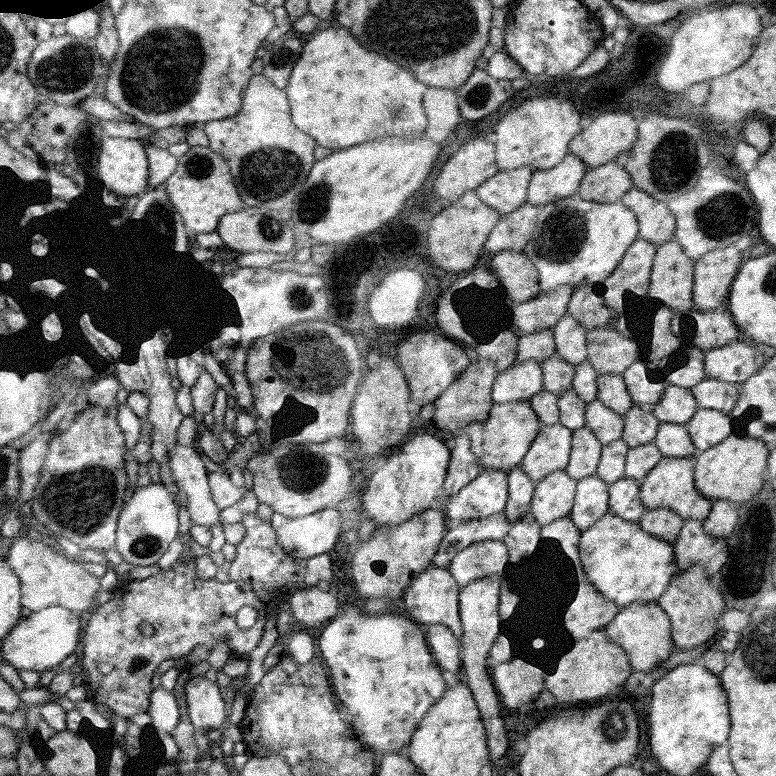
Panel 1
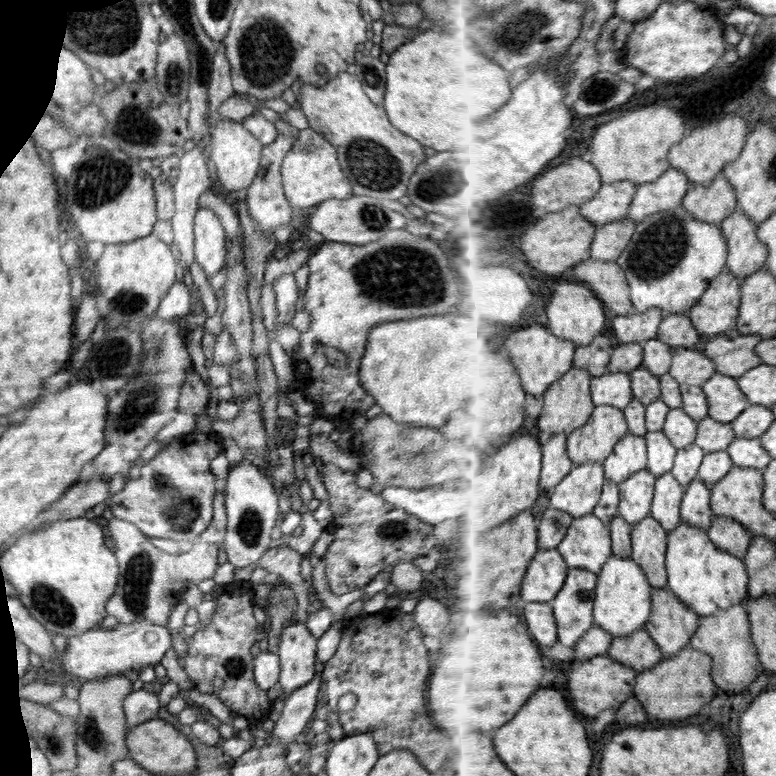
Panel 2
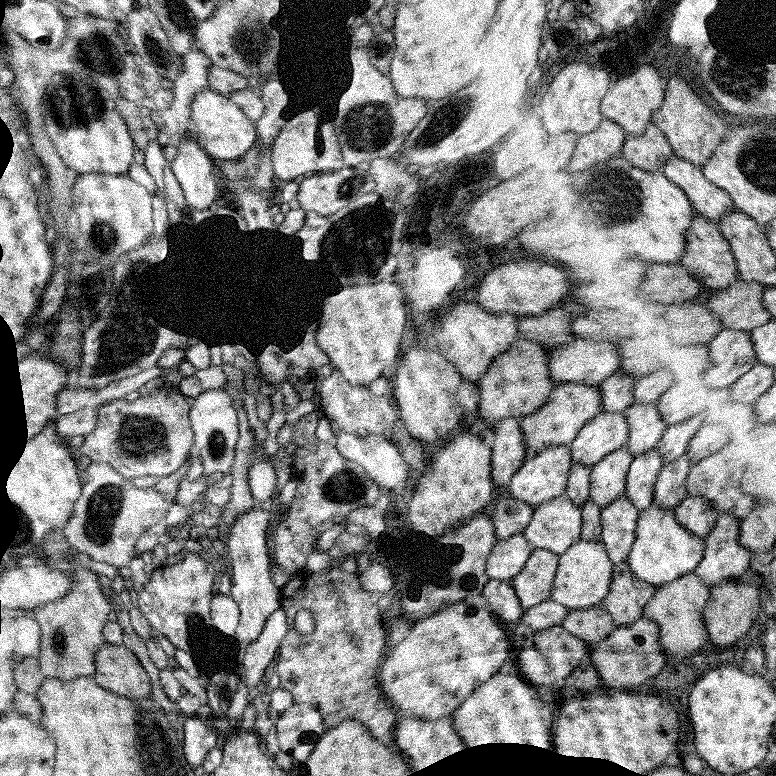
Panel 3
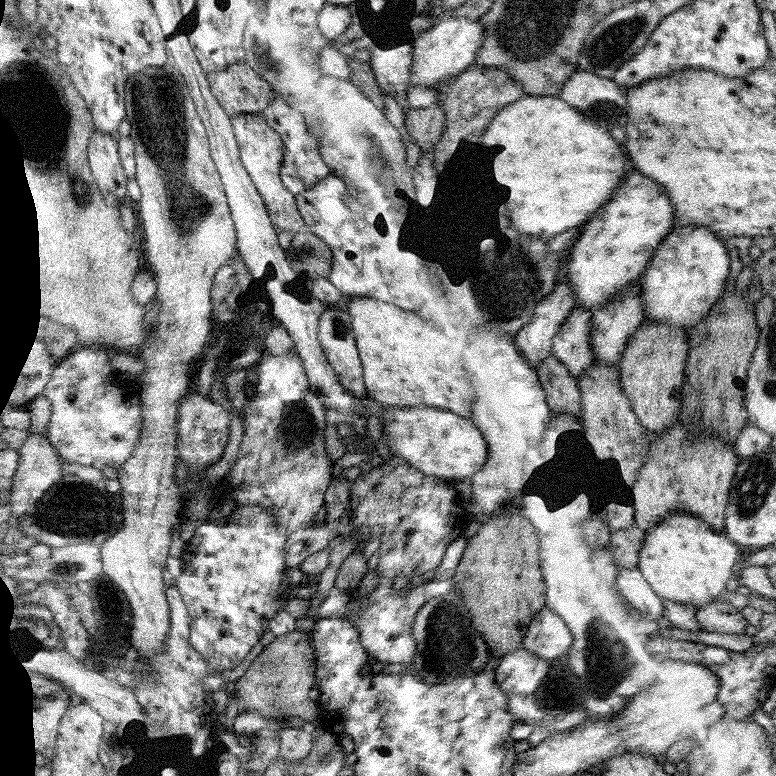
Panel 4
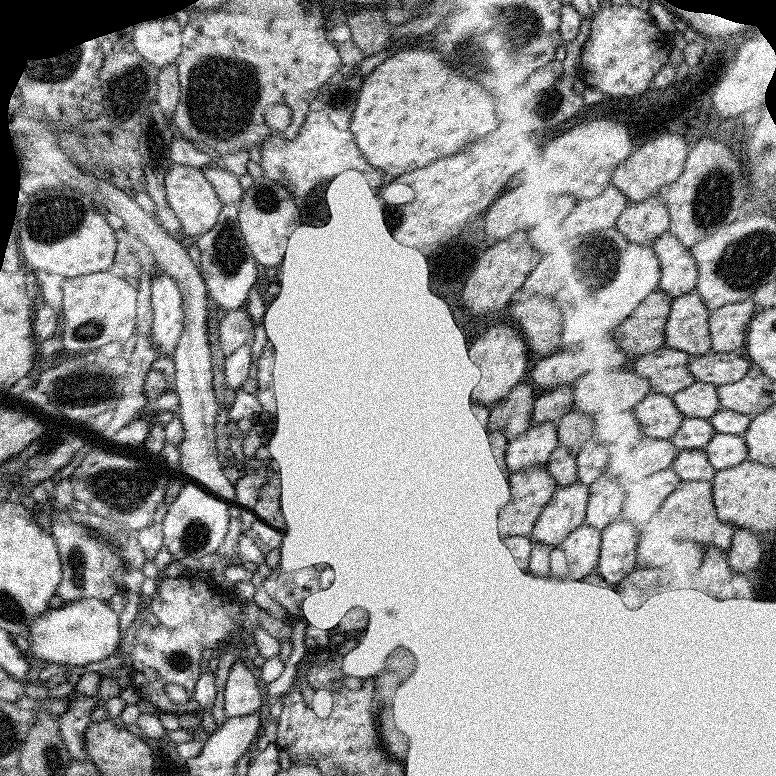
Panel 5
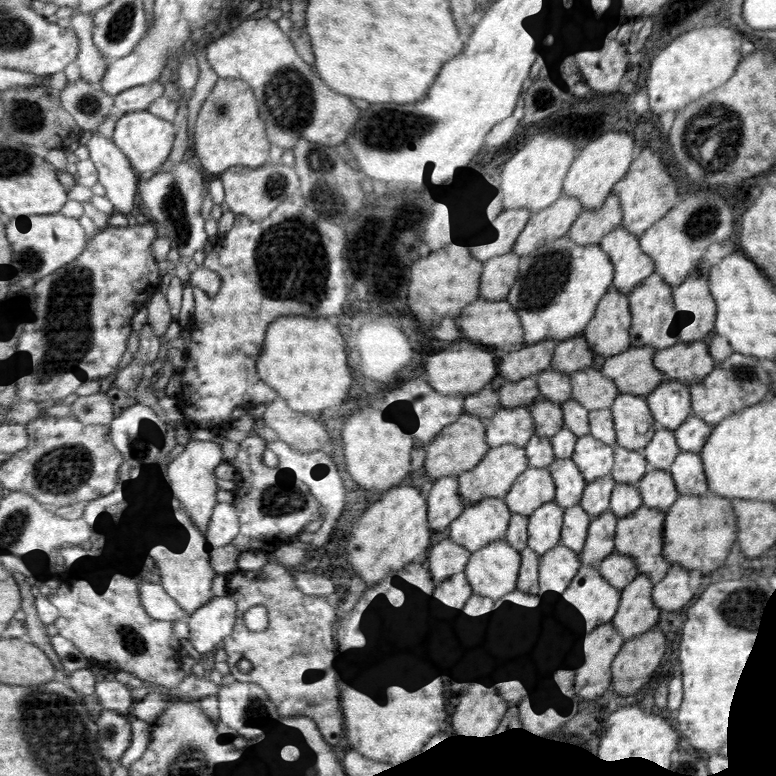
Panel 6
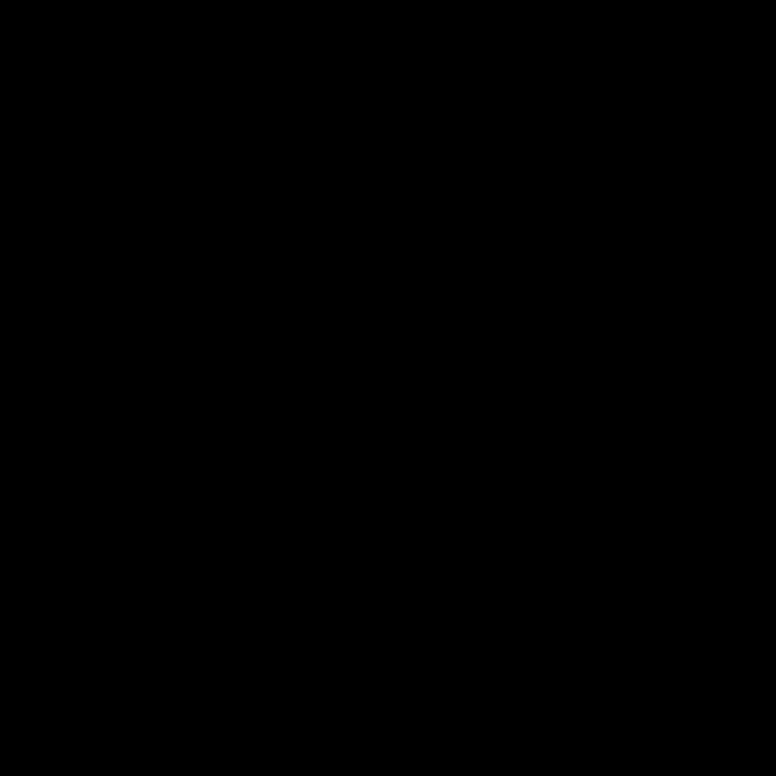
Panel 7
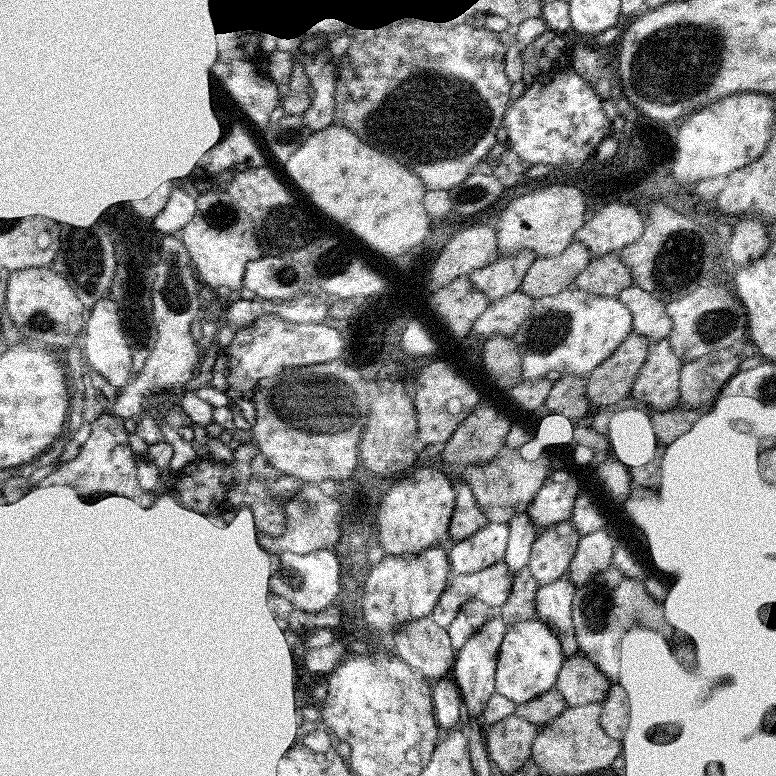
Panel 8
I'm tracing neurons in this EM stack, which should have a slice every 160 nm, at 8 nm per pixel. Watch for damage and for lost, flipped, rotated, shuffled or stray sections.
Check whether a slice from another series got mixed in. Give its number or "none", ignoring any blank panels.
4

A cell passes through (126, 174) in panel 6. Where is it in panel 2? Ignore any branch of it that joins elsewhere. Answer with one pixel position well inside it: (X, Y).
(209, 239)

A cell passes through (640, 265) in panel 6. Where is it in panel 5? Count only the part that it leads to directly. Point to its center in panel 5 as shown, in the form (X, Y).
(680, 275)

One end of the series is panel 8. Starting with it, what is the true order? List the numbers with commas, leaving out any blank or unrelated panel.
8, 1, 5, 2, 3, 6

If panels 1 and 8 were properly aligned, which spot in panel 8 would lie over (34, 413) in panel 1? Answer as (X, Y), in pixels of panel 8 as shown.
(41, 442)

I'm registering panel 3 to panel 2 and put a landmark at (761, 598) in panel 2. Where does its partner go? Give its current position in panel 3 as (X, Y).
(724, 560)

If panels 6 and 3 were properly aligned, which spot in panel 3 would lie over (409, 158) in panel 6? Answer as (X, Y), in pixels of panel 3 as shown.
(472, 129)

